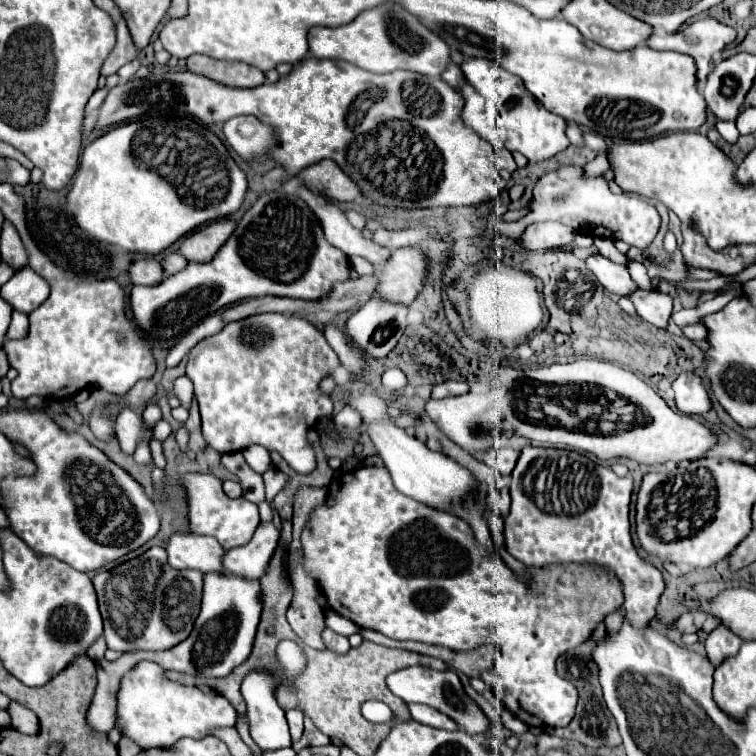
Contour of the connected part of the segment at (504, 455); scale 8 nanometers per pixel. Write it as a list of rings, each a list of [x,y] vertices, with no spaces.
[[[499,448],[497,454],[495,454],[495,460],[491,462],[491,468],[497,470],[497,472],[501,472],[503,476],[509,476],[511,470],[515,468],[517,458],[519,458],[519,454],[515,450],[511,450],[511,448]]]

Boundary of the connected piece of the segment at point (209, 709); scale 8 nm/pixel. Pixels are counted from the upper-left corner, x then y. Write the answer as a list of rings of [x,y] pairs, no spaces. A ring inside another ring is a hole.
[[[139,662],[121,678],[117,692],[117,726],[143,750],[167,748],[185,736],[205,738],[215,726],[235,726],[235,722],[237,712],[227,698],[209,696],[195,686],[171,682],[155,662]]]

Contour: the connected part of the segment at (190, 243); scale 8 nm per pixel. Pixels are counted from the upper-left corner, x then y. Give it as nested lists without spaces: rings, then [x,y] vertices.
[[[229,218],[203,226],[199,232],[193,232],[183,240],[179,252],[189,262],[209,262],[219,252],[219,246],[223,246],[223,242],[235,230],[235,226],[237,220],[229,220]]]

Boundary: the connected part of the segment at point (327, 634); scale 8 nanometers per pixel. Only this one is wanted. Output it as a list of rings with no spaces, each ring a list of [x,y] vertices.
[[[323,630],[321,636],[323,636],[323,642],[325,642],[325,648],[329,648],[329,650],[333,650],[337,654],[345,654],[351,648],[347,636],[341,636],[341,634],[333,632],[333,630]]]

